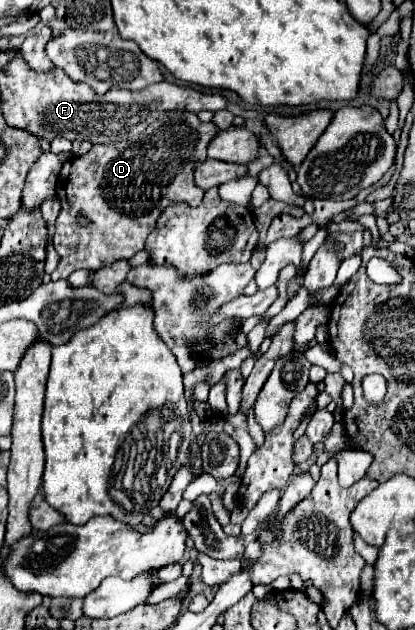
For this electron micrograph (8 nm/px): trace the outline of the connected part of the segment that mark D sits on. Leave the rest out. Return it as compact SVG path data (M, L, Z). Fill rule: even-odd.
M162 112L146 128L146 132L138 134L134 140L118 144L94 144L84 156L72 156L66 160L56 186L56 198L62 204L62 212L54 224L54 248L60 254L60 264L52 272L52 278L68 278L78 268L96 272L108 262L112 264L122 258L132 258L144 248L148 234L166 206L172 202L188 202L190 206L198 206L204 190L194 184L194 168L206 160L208 144L218 132L220 130L214 122L200 122L194 112ZM80 212L92 220L90 226L82 228L76 222L76 214Z

